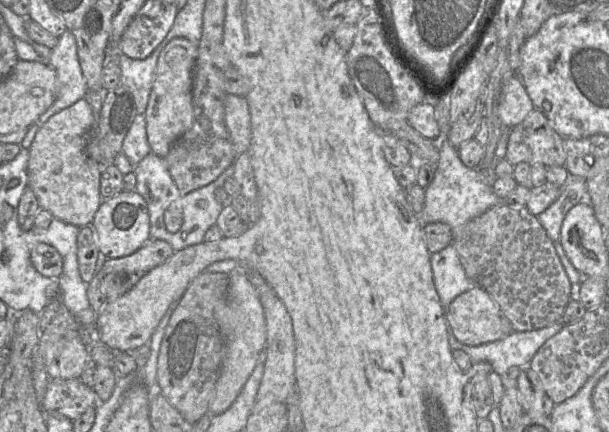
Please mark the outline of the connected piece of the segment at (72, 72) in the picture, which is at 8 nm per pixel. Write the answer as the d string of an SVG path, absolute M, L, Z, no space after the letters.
M65 30L51 49L48 61L57 77L57 94L52 105L34 122L38 129L54 114L84 98L89 90L77 54L74 35Z

